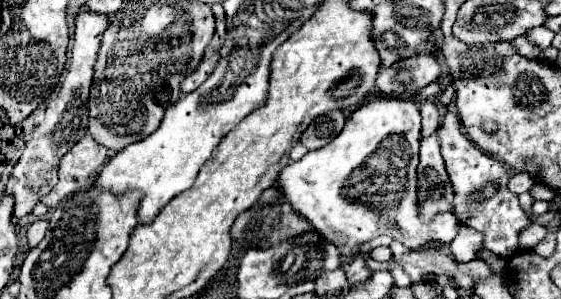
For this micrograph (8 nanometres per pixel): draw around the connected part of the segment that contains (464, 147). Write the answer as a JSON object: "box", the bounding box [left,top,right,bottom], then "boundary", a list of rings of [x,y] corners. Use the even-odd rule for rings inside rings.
{"box":[437,119,533,257],"boundary":[[[443,119],[443,123],[437,129],[437,139],[439,139],[439,145],[441,145],[441,155],[443,155],[445,165],[447,165],[447,173],[451,177],[451,183],[453,183],[453,189],[455,189],[455,209],[453,209],[453,213],[457,215],[461,225],[473,227],[479,233],[483,233],[485,249],[489,249],[489,251],[493,251],[495,255],[501,255],[501,257],[511,257],[511,253],[515,253],[519,249],[521,231],[525,227],[533,225],[533,219],[521,209],[521,205],[517,201],[517,195],[507,191],[507,181],[509,181],[507,167],[501,161],[497,161],[497,159],[489,157],[487,153],[483,153],[481,149],[477,149],[475,143],[471,143],[461,133],[457,123],[449,123],[449,121]],[[493,183],[499,183],[499,185],[495,185],[497,187],[495,195],[475,201],[475,197],[483,191],[483,187],[493,185]]]}

